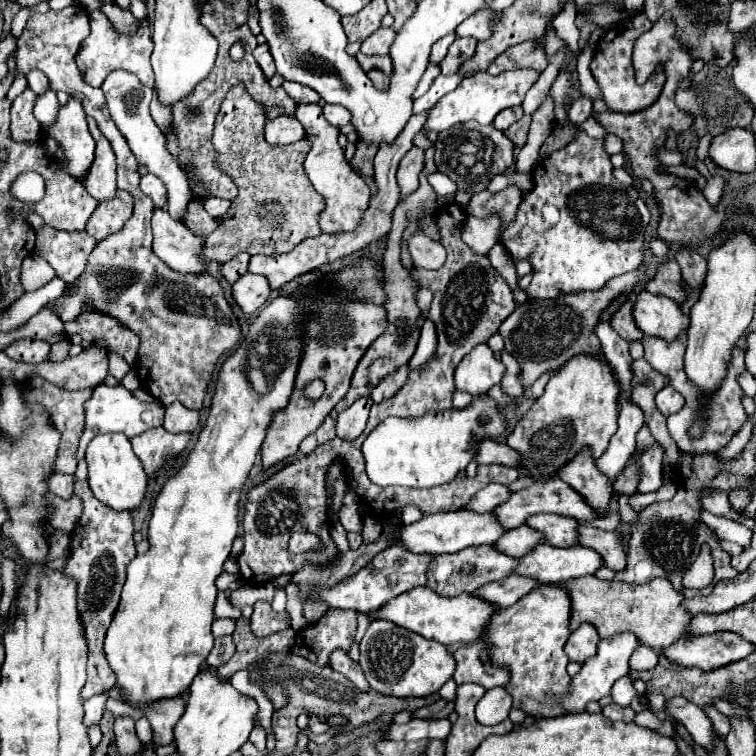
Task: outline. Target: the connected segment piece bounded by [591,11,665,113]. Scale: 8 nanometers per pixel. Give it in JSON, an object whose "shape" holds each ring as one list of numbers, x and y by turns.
{"shape":[[641,11,633,17,625,17,623,21,619,21,619,25,605,31,605,35,601,37,601,41,597,45,597,51,591,61,591,73,593,73,595,81,599,83,603,101,607,103,607,107,611,111,623,111,623,113,643,111,649,105,653,105,661,95,661,89,665,85,665,73,653,73,645,85,637,85,635,69,631,63,631,51,633,51,635,41,651,27,653,27,653,23,647,21,647,15]]}

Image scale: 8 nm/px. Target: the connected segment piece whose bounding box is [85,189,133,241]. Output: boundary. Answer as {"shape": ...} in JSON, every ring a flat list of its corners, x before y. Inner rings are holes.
{"shape":[[117,189,113,199,97,205,91,219,87,221,85,231,91,233,97,241,103,241,103,237,107,237,109,233,117,233,119,229,123,229,123,223,131,217,131,209,133,197,127,191]]}

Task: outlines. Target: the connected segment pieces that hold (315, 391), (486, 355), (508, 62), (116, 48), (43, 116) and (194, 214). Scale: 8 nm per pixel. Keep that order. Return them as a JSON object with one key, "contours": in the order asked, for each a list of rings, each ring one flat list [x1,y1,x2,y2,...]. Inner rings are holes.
{"contours":[[[319,379,309,381,307,387,303,389,305,399,319,399,319,397,323,397,323,393,325,393,325,383,321,383]],[[487,343,477,345,455,369,455,385,459,391,471,395,487,393,503,377,505,365,493,357,493,351]],[[537,39,513,45,505,53,501,53,495,61,491,61,487,73,499,75,503,71,521,69,521,67,533,67,539,71,543,71,547,67,547,53]],[[91,11,89,17,91,17,91,21,89,21,91,35,81,43,81,49,75,58,85,83,89,83,91,87,101,87,101,83,105,81,105,77,111,71,125,69,125,71,135,73,143,85,153,87,153,69,149,63,149,57,153,51,153,41,151,41,149,21,143,21,143,25,139,25,139,29,135,33,119,33,119,31,115,31,113,23,101,11]],[[47,89,45,93,37,95,37,99,35,99,35,107,33,107,33,113,35,113,37,121,39,121,43,127,47,127,47,125,51,125,51,123,55,122,59,109,60,105,56,92]],[[193,199,191,205,187,207,187,221,185,221,185,225,193,233,203,233,203,235,213,233,217,229,217,221,211,215,207,215,207,211,203,209,201,199]]]}

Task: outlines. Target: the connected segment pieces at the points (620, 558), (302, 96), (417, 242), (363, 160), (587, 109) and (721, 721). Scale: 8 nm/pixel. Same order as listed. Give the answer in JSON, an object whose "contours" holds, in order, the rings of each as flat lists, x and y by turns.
{"contours":[[[581,525,579,527,579,543,587,545,591,549,595,549,605,565,609,569,621,571,625,567,625,549,623,549,623,537,617,531,601,531,597,527,589,527,589,525]],[[283,81,283,89,297,103,319,103,319,99,321,99,315,91,311,91,311,87,305,87,305,85,299,85,299,83,293,83,293,81]],[[421,227,407,239,407,249,411,253,413,263,423,269,439,269,445,261,443,245,439,241,429,239]],[[359,141,351,165,357,167,359,171,363,171,363,175,371,177,371,175,373,175,373,157,375,157,375,153,377,153,375,145,363,145,363,143]],[[579,97,569,105,567,113,573,123,583,123,585,119,589,119,593,115,593,101,587,97]],[[705,709,705,713,707,713,707,717,711,719,711,723,715,725,715,731,717,731,721,737,727,737,727,733,729,733,729,729,731,729,729,717,723,715,723,713,719,713,717,709]]]}

